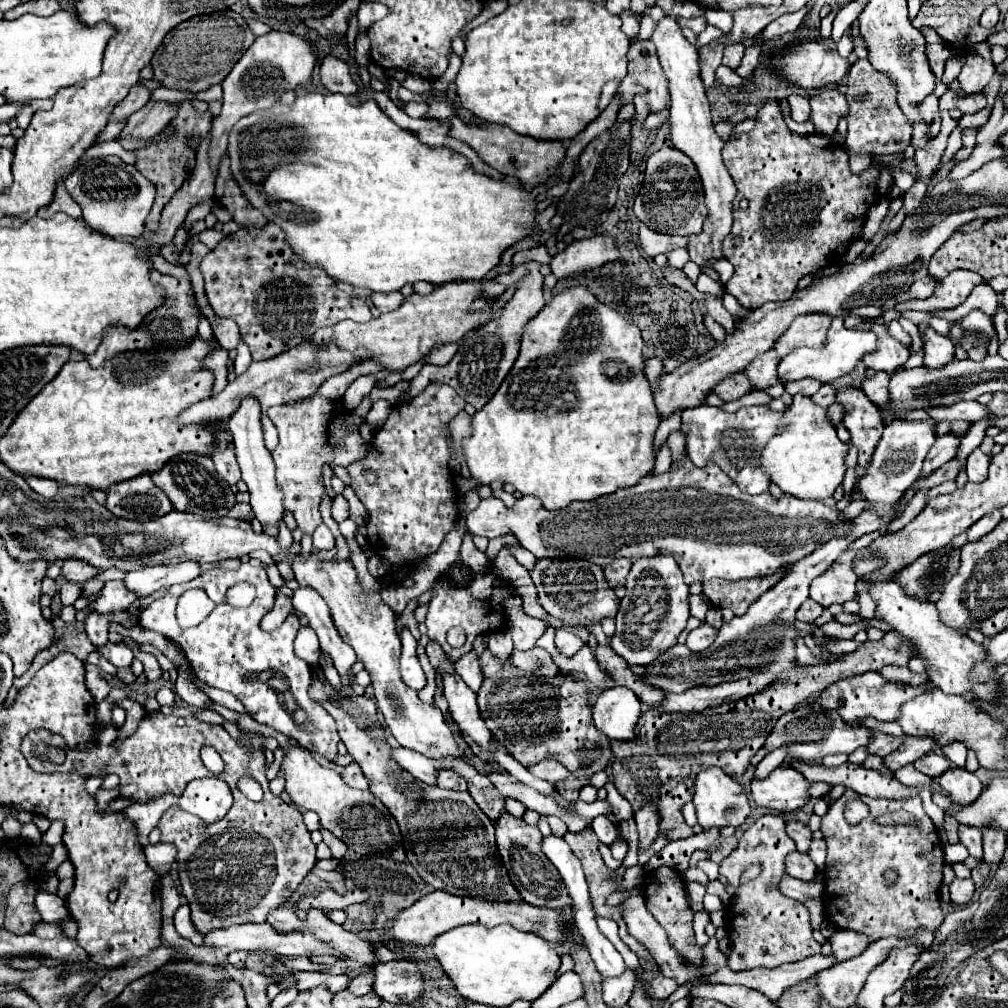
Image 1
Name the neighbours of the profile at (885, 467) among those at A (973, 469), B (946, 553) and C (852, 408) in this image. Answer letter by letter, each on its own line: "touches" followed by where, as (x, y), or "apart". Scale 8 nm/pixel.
A: apart
B: apart
C: touches (871, 454)

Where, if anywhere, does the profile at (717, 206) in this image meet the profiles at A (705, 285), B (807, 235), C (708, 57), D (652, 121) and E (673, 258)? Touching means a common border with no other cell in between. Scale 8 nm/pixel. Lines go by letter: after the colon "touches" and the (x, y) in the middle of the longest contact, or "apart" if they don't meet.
A: touches (709, 276)
B: touches (731, 202)
C: touches (699, 71)
D: touches (668, 111)
E: touches (688, 252)

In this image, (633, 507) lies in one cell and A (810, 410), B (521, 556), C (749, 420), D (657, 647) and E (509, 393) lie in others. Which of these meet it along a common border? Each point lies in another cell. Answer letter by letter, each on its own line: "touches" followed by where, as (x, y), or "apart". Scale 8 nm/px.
A: touches (801, 498)
B: touches (530, 552)
C: touches (726, 476)
D: touches (675, 561)
E: touches (583, 500)

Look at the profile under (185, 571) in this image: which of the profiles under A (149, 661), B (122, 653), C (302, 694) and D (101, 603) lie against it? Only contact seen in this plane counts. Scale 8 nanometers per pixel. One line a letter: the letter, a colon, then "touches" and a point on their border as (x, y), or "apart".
A: apart
B: apart
C: touches (186, 581)
D: touches (129, 590)

